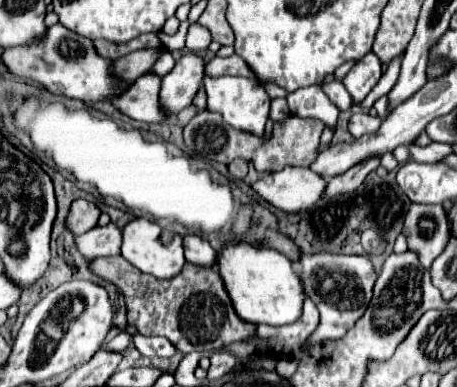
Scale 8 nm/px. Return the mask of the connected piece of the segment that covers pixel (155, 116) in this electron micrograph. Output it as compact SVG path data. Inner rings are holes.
M146 72L138 76L138 80L134 80L134 84L128 86L122 94L114 96L112 104L122 114L138 122L148 122L148 124L168 122L168 116L160 110L158 92L160 92L160 76Z

